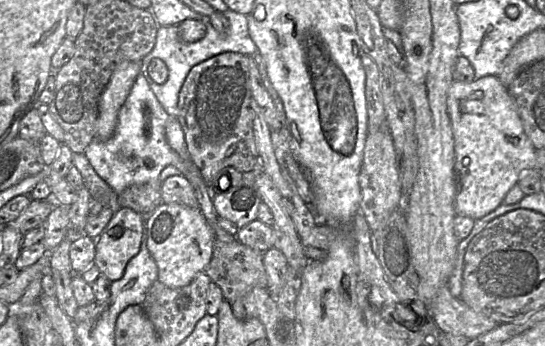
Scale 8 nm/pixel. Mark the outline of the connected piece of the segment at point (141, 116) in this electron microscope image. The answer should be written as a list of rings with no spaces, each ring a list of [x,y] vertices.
[[[144,73],[137,76],[132,89],[118,113],[118,122],[113,137],[107,141],[96,138],[86,147],[84,154],[95,172],[120,194],[134,184],[155,183],[162,170],[172,165],[176,167],[195,187],[203,208],[203,215],[213,227],[218,226],[218,215],[214,207],[215,190],[201,176],[191,158],[183,159],[166,140],[166,123],[169,115],[151,90]]]

